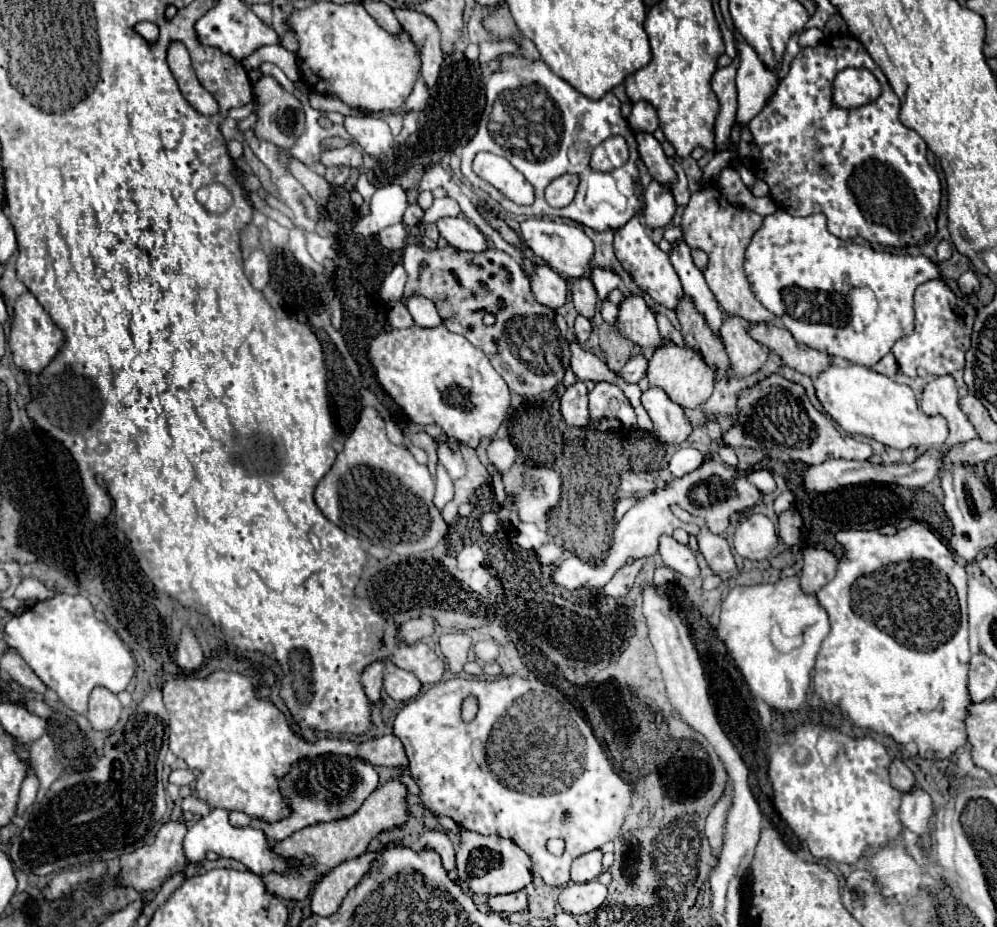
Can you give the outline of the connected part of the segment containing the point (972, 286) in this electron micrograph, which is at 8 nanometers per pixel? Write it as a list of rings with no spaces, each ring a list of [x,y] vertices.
[[[967,270],[965,274],[961,274],[961,278],[957,280],[959,282],[959,290],[963,294],[973,294],[973,292],[979,292],[979,278],[975,272]]]

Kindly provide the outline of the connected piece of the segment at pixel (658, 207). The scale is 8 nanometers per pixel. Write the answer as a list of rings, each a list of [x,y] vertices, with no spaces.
[[[653,180],[647,188],[645,188],[645,222],[651,228],[659,228],[665,226],[667,222],[671,222],[677,202],[673,198],[673,192],[669,192],[661,182]]]

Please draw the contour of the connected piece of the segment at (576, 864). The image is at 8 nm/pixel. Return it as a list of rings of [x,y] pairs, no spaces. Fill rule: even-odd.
[[[593,850],[593,852],[587,852],[579,858],[575,858],[573,864],[571,864],[571,880],[577,882],[577,884],[595,880],[603,872],[601,860],[603,860],[601,850]]]

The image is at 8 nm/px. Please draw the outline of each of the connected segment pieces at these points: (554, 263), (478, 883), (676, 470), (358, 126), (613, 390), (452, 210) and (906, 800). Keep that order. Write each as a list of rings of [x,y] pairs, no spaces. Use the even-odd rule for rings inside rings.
[[[545,218],[523,220],[521,222],[521,236],[527,242],[527,246],[537,256],[541,256],[563,278],[581,278],[593,258],[591,238],[579,226],[571,226],[563,220],[545,220]]]
[[[459,826],[459,850],[457,850],[457,874],[459,880],[467,884],[471,892],[495,896],[523,890],[533,882],[533,860],[523,848],[517,848],[513,840],[505,840],[503,836],[481,836],[479,832],[469,832]]]
[[[683,446],[671,456],[669,470],[671,470],[673,476],[683,476],[683,474],[693,472],[695,468],[699,468],[703,462],[705,462],[705,454],[699,448]]]
[[[345,116],[345,130],[353,136],[353,142],[361,144],[363,150],[375,158],[387,154],[393,148],[393,136],[389,130],[389,124],[383,118],[375,118],[375,116]]]
[[[597,382],[589,392],[591,418],[619,418],[627,430],[635,428],[635,412],[623,390],[609,382]]]
[[[441,198],[441,200],[435,200],[433,206],[425,212],[423,222],[437,222],[443,216],[459,216],[459,214],[461,214],[459,204],[453,198]]]
[[[915,784],[909,792],[903,792],[903,802],[901,802],[901,810],[899,810],[901,822],[905,824],[907,830],[919,834],[925,846],[927,846],[927,838],[929,838],[931,812],[933,812],[931,796],[921,786]]]

